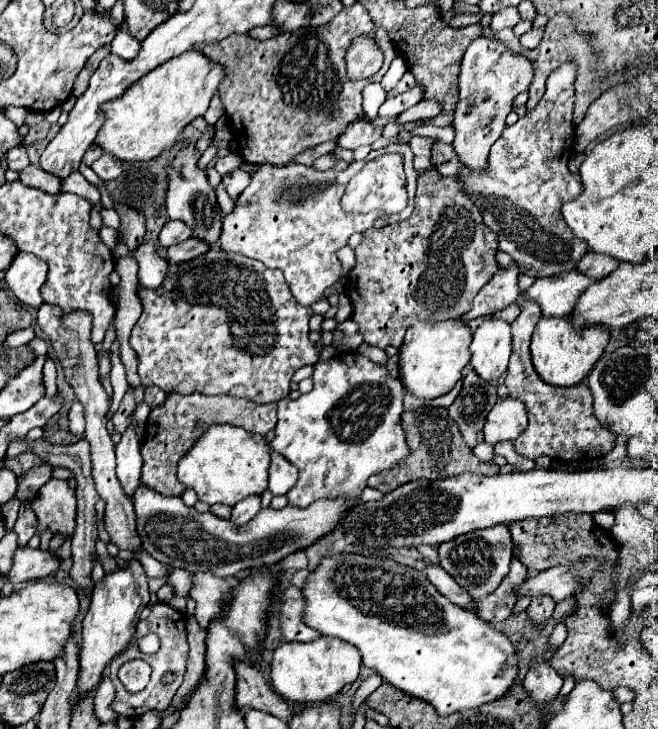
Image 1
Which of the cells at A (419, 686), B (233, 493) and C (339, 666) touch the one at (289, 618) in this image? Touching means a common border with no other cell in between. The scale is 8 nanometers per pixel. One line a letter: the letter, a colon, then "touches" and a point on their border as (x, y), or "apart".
A: touches (303, 619)
B: apart
C: touches (302, 641)

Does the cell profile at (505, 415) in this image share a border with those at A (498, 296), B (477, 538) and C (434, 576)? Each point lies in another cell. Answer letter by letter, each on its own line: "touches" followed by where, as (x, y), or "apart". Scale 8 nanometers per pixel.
A: apart
B: apart
C: apart

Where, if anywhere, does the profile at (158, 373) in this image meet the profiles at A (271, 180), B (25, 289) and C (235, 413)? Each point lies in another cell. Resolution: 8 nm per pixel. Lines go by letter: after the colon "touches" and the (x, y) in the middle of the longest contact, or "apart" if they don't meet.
A: touches (269, 268)
B: apart
C: touches (221, 395)

